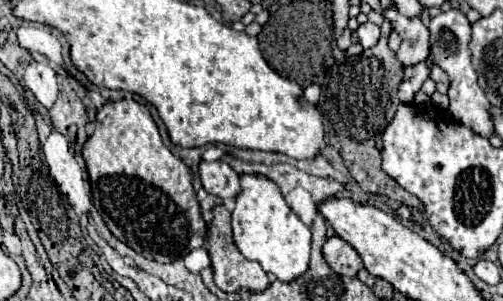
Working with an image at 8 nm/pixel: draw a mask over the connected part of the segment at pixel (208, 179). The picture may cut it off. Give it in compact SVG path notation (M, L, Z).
M200 160L198 174L208 194L220 198L234 198L236 192L240 192L240 176L222 160L214 160L214 162Z

